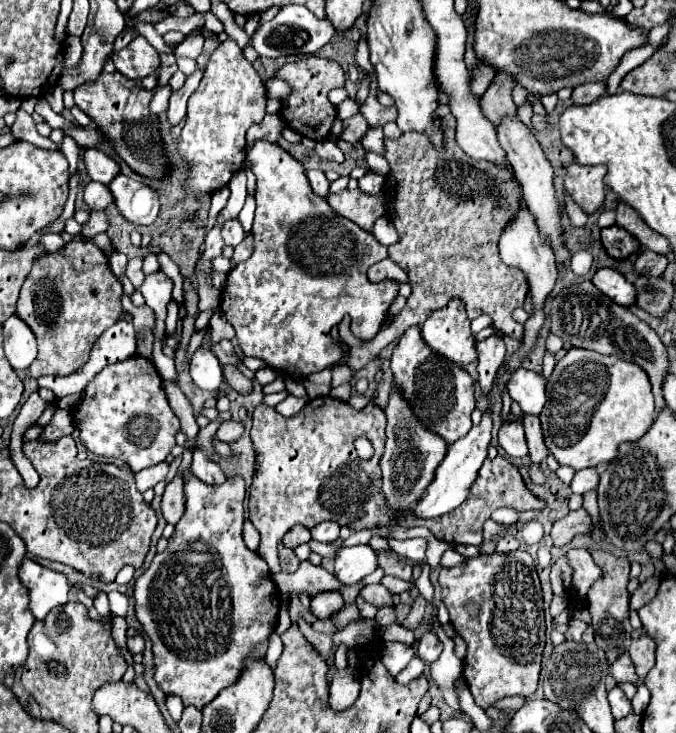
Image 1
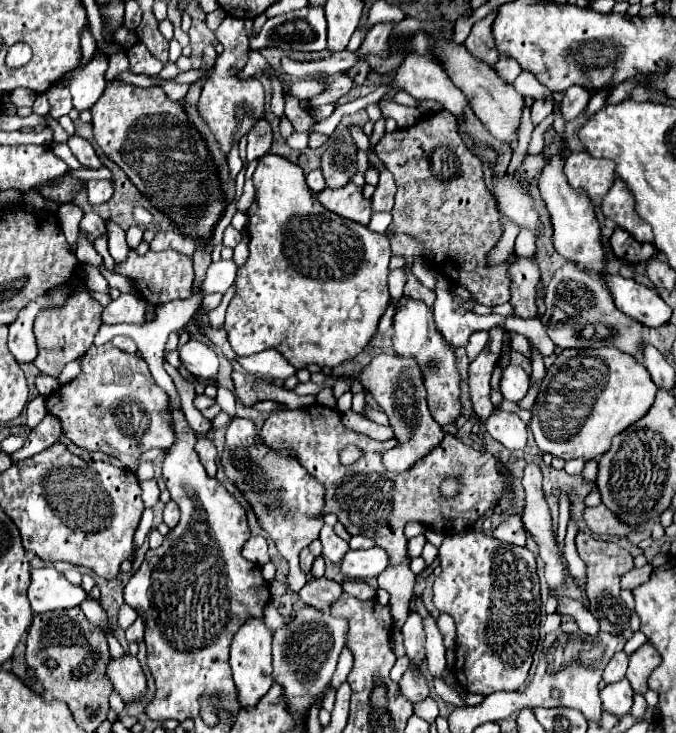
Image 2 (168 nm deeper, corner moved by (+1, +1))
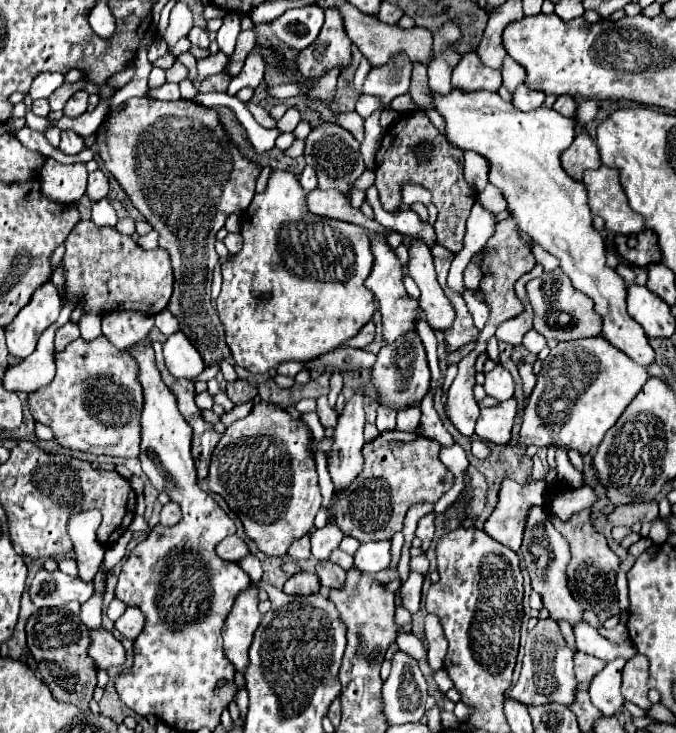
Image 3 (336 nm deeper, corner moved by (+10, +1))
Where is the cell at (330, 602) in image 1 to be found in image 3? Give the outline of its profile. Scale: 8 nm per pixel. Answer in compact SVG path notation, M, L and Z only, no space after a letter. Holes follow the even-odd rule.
M298 572L298 574L294 574L286 580L284 592L286 594L314 594L314 592L320 592L318 576L310 574L310 572Z

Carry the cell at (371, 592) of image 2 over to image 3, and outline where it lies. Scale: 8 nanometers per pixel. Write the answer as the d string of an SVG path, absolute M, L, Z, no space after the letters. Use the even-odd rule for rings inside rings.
M330 560L316 564L316 576L318 576L320 584L326 586L326 588L338 588L346 580L346 572L342 568L338 568L338 564L334 564Z

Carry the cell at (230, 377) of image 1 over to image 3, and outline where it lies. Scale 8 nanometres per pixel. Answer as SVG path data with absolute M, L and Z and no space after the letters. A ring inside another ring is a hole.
M236 380L226 386L226 394L234 404L244 404L244 402L250 402L258 394L258 390L250 386L246 380Z

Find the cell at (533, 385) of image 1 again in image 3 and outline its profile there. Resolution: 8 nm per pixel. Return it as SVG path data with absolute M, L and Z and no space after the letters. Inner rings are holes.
M496 366L492 372L486 374L484 392L496 400L508 400L514 396L514 380L504 366Z

